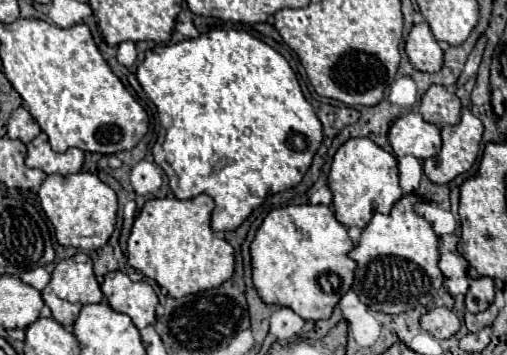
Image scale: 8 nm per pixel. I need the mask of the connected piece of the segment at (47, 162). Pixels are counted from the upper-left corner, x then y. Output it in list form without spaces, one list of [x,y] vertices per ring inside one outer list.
[[[39,134],[33,142],[27,144],[27,160],[29,168],[39,168],[45,174],[75,174],[83,166],[85,152],[79,148],[69,148],[63,154],[51,150],[47,134]]]

